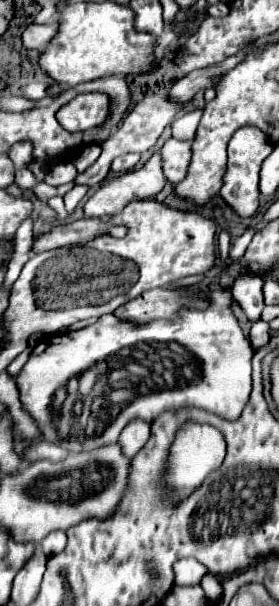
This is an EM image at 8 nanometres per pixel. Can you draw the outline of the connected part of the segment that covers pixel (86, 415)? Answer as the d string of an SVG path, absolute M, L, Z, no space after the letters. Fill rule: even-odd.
M231 288L207 290L203 296L209 302L205 310L185 306L175 320L135 324L131 320L119 320L115 314L105 314L81 330L41 338L17 374L17 388L23 408L37 420L43 436L69 452L87 452L115 444L115 438L119 438L127 422L135 418L151 422L167 410L201 408L221 418L239 418L251 392L253 348L249 340L243 340L243 330L231 310Z

